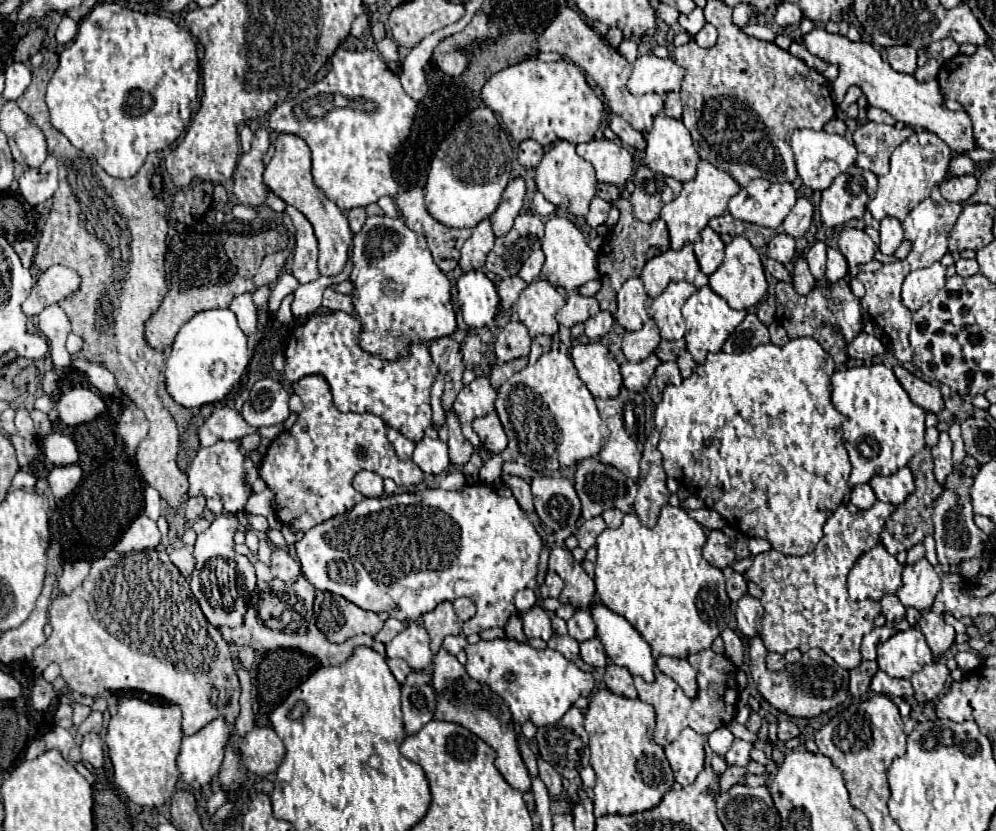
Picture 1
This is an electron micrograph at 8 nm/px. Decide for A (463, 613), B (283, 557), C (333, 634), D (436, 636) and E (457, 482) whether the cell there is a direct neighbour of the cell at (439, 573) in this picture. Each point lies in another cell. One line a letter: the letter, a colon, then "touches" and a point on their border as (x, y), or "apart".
A: touches (472, 602)
B: touches (299, 563)
C: touches (348, 600)
D: touches (434, 608)
E: touches (452, 489)

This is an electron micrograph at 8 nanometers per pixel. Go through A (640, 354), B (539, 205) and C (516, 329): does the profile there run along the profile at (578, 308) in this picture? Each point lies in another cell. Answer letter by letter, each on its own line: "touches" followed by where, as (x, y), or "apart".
A: apart
B: apart
C: apart

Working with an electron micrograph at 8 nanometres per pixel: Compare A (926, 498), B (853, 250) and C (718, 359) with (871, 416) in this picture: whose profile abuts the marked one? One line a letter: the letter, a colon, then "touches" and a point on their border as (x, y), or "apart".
A: touches (913, 456)
B: apart
C: touches (841, 429)

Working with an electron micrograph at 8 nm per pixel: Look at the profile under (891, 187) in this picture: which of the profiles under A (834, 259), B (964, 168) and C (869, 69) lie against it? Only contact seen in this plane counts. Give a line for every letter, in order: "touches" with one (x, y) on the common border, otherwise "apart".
A: apart
B: touches (948, 166)
C: touches (937, 137)

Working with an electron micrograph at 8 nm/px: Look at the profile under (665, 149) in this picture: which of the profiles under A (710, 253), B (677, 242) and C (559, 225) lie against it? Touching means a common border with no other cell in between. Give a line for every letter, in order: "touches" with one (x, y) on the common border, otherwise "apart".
A: apart
B: touches (695, 174)
C: apart

